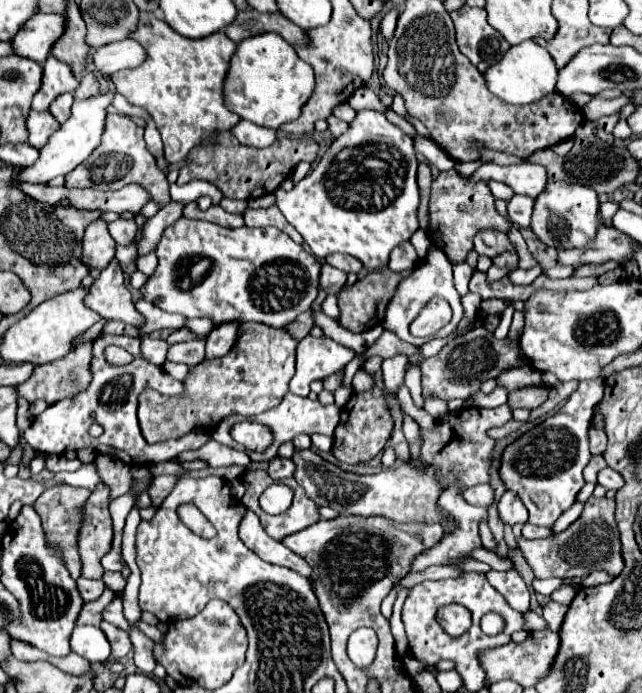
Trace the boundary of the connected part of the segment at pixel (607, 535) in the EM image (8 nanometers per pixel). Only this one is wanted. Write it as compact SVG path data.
M591 496L583 508L583 514L567 530L543 540L527 540L519 536L517 548L523 548L523 558L531 566L535 578L585 578L595 570L607 570L609 576L615 578L623 570L623 558L619 530L613 514L615 500Z

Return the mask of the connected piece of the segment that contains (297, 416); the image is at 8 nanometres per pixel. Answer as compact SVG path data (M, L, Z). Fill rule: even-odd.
M287 392L277 408L259 414L253 420L267 424L273 430L274 440L273 444L265 452L251 452L249 456L253 461L268 462L278 455L278 448L281 444L284 442L293 442L293 438L299 436L299 434L307 434L307 436L325 434L325 436L333 436L333 432L335 432L335 428L339 424L339 408L335 404L323 406L319 400L311 400L311 398L303 398L303 396ZM254 456L255 458L253 458Z

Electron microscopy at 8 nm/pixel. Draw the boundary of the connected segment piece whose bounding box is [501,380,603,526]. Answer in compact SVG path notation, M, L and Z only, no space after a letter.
M603 380L579 382L579 388L557 414L525 432L503 452L501 478L507 490L517 492L527 506L531 524L551 526L575 502L579 490L583 488L583 468L591 458L587 430L593 420L593 408L601 402L601 396Z

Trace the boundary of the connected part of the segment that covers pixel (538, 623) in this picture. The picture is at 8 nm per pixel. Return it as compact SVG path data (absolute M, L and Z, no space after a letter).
M527 612L525 618L527 618L527 622L529 622L529 624L527 624L527 630L543 630L543 628L547 628L545 618L539 616L539 614L535 614L535 612Z

